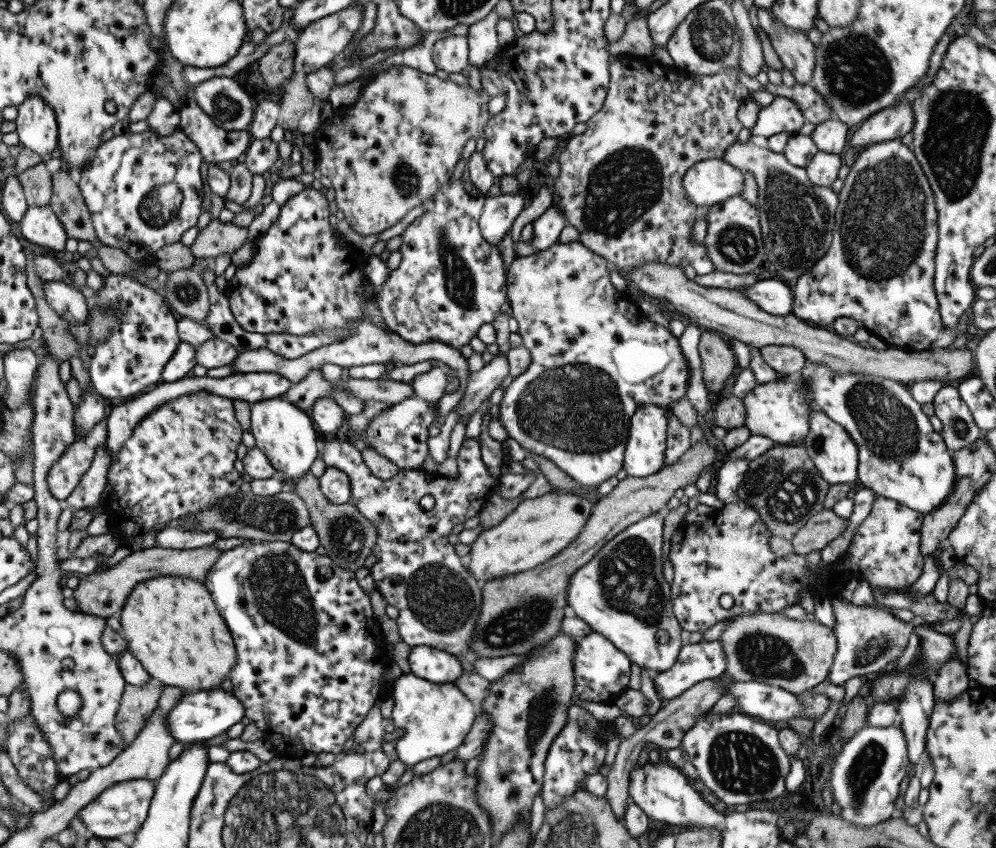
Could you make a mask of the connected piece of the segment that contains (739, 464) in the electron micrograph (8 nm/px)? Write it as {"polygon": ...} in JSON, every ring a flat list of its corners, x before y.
{"polygon":[[744,458,729,459,722,464,716,478,715,496,724,504,735,499,738,486,743,482,749,468,749,460]]}

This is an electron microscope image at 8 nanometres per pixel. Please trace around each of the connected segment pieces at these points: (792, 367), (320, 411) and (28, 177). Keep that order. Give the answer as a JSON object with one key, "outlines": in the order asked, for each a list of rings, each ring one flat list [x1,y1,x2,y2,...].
{"outlines":[[[768,345,759,348,762,358,774,371,786,376,797,376,808,364,804,353,794,346]],[[333,398,316,400,309,413,320,435,341,439,344,436,344,410]],[[38,163,18,175,26,197,28,207,32,205,46,206,51,202,52,173,44,163]]]}

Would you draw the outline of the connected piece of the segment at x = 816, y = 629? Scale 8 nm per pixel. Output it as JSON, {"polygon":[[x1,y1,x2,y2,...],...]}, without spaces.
{"polygon":[[756,611,751,615,734,615,729,621,717,639,724,646,726,654,725,675,738,682,754,681,779,686,795,695,812,690,828,678,837,651,837,638,832,628,807,618,797,620,768,611]]}

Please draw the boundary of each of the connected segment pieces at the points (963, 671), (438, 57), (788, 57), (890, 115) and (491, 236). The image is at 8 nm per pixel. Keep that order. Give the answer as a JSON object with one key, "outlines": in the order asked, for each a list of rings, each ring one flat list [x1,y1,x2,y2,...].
{"outlines":[[[956,652,950,660,944,662,944,666,933,679,934,702,952,702,969,687,968,682,966,664,960,662]],[[467,36,438,40,433,47,433,62,436,68,448,74,462,72,469,65]],[[756,8,759,28,769,37,782,64,791,70,796,82,810,83,814,73,814,44,798,29,787,28,775,22,771,8]],[[898,101,869,117,847,141,848,147,900,139,913,129,915,124,912,101]],[[522,191,517,194,501,194,487,197,484,201,479,228,484,240,500,244,504,235,511,230,516,217,524,209]]]}

